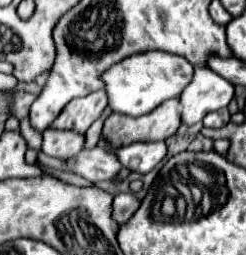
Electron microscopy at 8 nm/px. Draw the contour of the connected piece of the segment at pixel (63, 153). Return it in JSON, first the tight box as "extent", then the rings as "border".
{"extent":[41,129,85,160],"border":[[[47,129],[42,136],[41,150],[47,156],[55,156],[63,160],[73,160],[81,152],[85,140],[83,134],[75,134],[73,130]]]}

